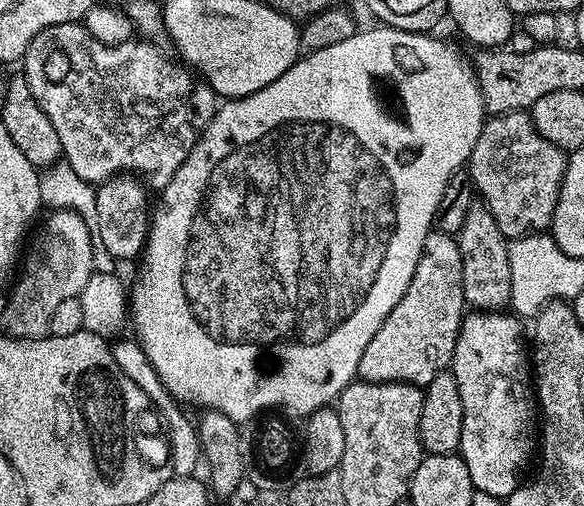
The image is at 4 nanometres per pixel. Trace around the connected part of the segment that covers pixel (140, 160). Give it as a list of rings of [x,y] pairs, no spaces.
[[[72,22],[41,30],[29,42],[21,72],[29,90],[33,90],[33,98],[37,98],[49,122],[53,122],[53,130],[61,138],[62,159],[77,178],[98,186],[112,176],[134,174],[145,181],[148,189],[161,190],[177,174],[185,158],[189,158],[217,107],[215,92],[206,80],[179,64],[174,64],[150,39],[132,38],[120,44],[103,44],[82,23]]]

